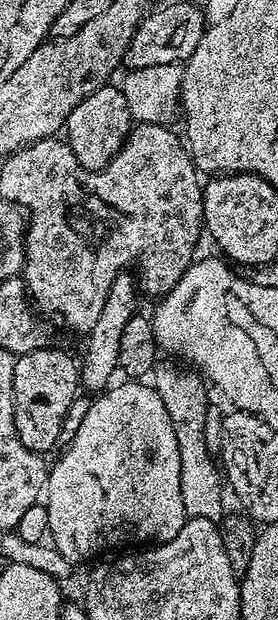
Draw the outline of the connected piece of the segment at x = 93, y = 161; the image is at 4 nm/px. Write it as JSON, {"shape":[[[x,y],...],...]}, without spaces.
{"shape":[[[105,85],[73,109],[66,126],[66,142],[74,157],[83,167],[91,171],[101,171],[128,139],[128,132],[134,126],[132,114],[128,112],[126,97],[119,86]]]}

